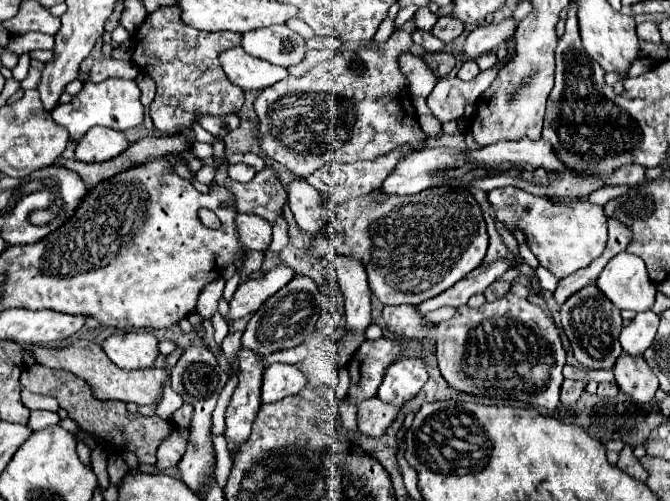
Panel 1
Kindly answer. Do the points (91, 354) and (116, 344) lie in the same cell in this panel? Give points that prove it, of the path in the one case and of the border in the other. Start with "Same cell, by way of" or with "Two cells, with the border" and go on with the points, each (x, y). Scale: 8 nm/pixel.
Two cells, with the border (98, 340), (101, 349), (114, 364), (126, 370), (152, 367)

